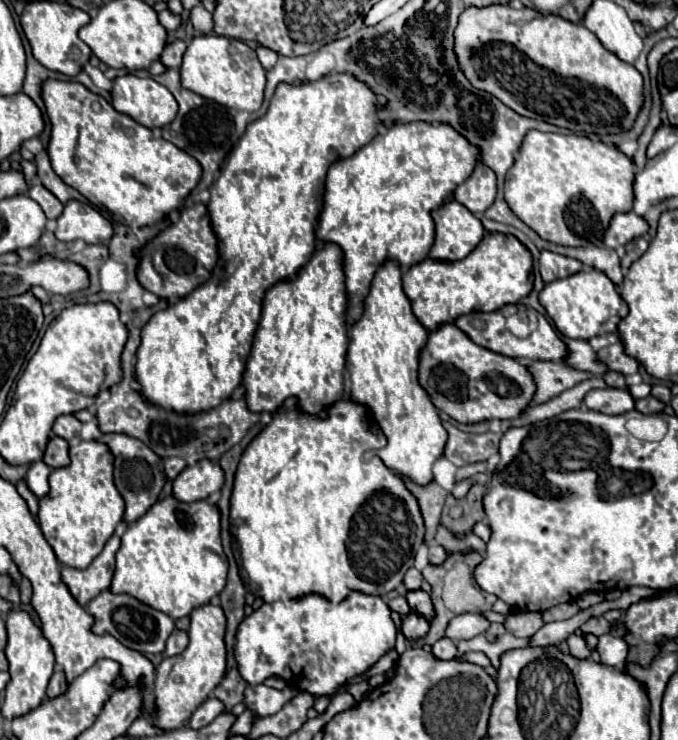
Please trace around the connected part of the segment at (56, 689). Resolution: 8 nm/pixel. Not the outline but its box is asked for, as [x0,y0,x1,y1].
[47,671,67,699]

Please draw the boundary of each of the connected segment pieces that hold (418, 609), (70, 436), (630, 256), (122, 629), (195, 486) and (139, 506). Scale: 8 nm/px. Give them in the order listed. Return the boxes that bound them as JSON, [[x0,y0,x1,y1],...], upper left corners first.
[[407,591,435,621],[53,415,81,441],[621,237,647,269],[87,589,175,653],[173,459,223,501],[103,435,165,521]]

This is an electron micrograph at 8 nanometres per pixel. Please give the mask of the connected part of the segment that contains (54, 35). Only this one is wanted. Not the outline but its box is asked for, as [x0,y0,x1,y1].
[21,1,91,75]

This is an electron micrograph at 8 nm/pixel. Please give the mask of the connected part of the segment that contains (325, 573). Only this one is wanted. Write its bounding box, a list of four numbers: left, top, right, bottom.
[231,397,425,605]

